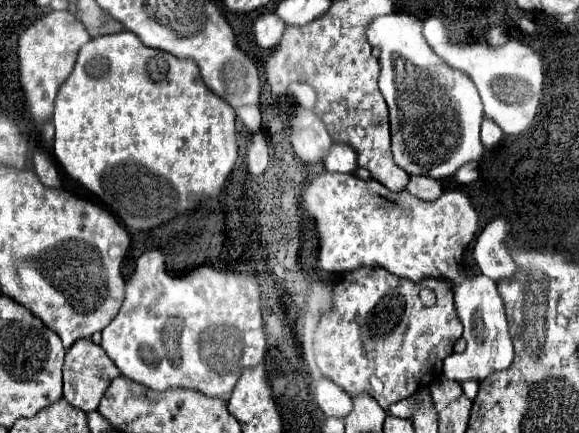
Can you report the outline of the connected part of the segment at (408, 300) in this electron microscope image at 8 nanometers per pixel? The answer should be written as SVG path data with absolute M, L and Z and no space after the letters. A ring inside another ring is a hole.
M356 269L346 273L332 291L332 307L328 313L322 313L314 331L314 357L316 365L324 377L336 381L350 397L368 393L378 401L378 405L388 411L392 403L398 403L404 397L410 397L422 387L424 369L428 361L428 385L442 377L442 361L454 349L454 343L462 337L462 323L454 309L454 297L446 281L424 279L420 283L410 283L400 277L392 277L382 269ZM428 287L436 293L438 303L424 307L420 303L420 289Z

